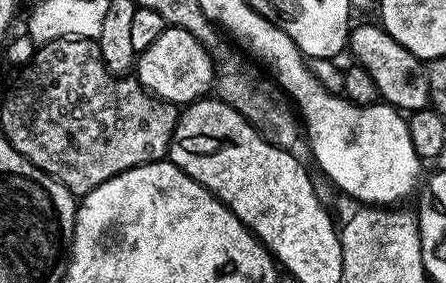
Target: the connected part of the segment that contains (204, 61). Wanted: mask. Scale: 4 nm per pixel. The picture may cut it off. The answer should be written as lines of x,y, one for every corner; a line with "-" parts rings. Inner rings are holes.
168,26
150,48
139,51
134,63
134,77
148,93
163,102
187,104
207,95
214,86
212,55
190,32

